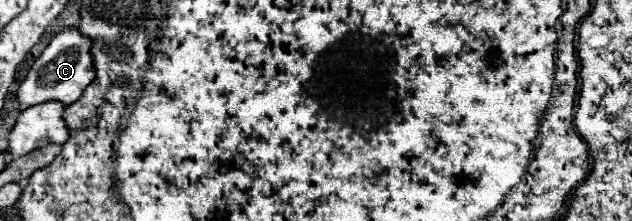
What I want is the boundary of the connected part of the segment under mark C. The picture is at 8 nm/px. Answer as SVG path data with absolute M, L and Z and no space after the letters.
M76 26L64 28L60 34L52 38L48 48L40 54L34 66L28 70L22 80L16 96L22 106L34 106L48 100L60 100L64 104L72 104L82 96L84 88L94 80L94 60L92 60L92 38L84 36Z

